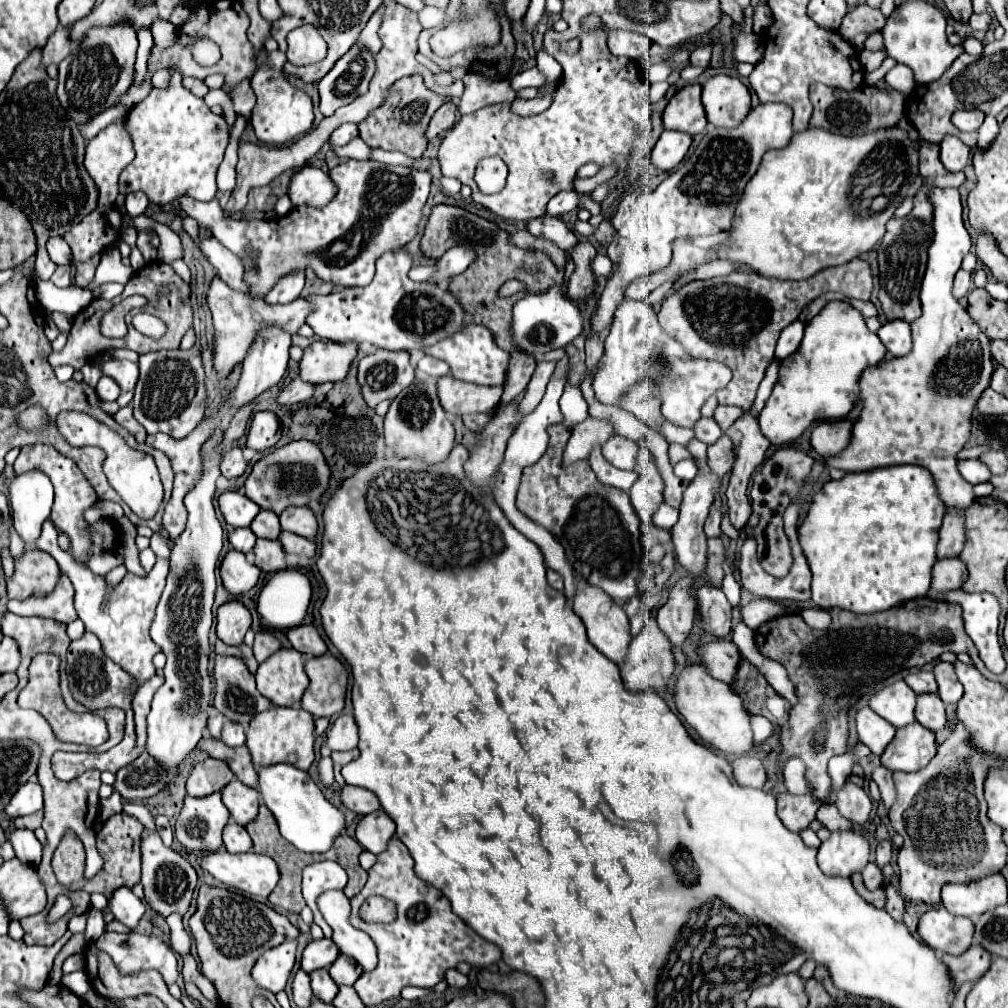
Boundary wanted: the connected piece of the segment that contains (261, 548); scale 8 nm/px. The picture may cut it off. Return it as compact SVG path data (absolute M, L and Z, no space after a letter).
M257 539L257 545L255 545L253 553L255 553L255 565L265 573L275 573L275 571L287 569L285 551L283 551L279 541Z

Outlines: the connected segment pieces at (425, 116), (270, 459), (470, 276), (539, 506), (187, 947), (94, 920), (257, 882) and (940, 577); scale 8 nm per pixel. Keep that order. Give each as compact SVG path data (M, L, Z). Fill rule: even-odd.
M403 77L397 83L393 83L387 91L387 97L381 107L369 113L369 117L359 123L361 139L369 147L381 147L385 151L401 151L409 157L421 157L427 147L425 129L433 117L433 113L445 103L447 99L429 91L423 83L423 79L417 77Z
M291 441L285 447L279 447L259 459L253 465L251 475L245 481L245 493L253 499L261 509L269 509L273 513L281 513L291 505L307 505L311 499L321 499L321 495L329 489L331 471L323 453L311 441ZM317 455L319 455L319 471L317 471Z
M435 205L431 209L431 215L425 225L425 235L421 239L421 253L425 257L437 259L447 249L451 249L455 245L473 249L475 261L461 275L453 277L449 285L450 292L456 296L461 307L465 309L465 313L469 313L473 317L475 323L487 327L493 333L495 343L499 347L503 347L507 353L519 351L511 343L511 307L523 295L513 295L513 297L503 299L503 297L499 297L499 287L509 279L519 279L527 287L525 295L545 293L553 285L563 285L563 269L555 267L551 257L543 251L521 249L521 247L513 245L511 235L507 231L499 229L495 223L491 223L479 215L473 215L461 207L455 207L455 205Z
M555 423L547 429L549 433L549 447L543 453L543 457L533 463L527 465L523 469L521 475L521 483L517 489L517 507L521 513L525 513L529 519L533 519L535 523L543 525L545 529L549 529L555 539L563 545L567 561L573 563L573 569L583 575L591 585L601 587L611 599L623 603L629 597L637 595L637 579L641 577L641 531L639 531L639 517L635 513L635 509L631 507L629 495L621 489L603 485L597 475L593 473L593 469L589 467L587 461L579 461L573 463L569 467L565 467L563 461L563 449L565 443L569 441L569 427L565 427L563 423Z
M173 913L167 917L167 923L169 923L169 929L171 929L171 949L185 957L191 953L191 937L189 933L183 929L183 923L181 923L181 915Z
M91 909L89 921L87 921L87 929L85 929L85 939L91 943L91 941L97 941L103 933L105 933L105 921L103 921L103 915L101 915L101 911Z
M225 849L203 857L201 867L225 887L235 887L249 895L267 897L279 881L277 865L267 855L227 853Z
M959 559L937 561L933 567L933 581L927 591L927 597L933 601L945 601L945 593L959 589L967 581L967 567Z

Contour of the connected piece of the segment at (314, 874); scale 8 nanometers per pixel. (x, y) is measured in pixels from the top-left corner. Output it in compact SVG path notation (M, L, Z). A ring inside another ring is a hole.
M321 861L303 869L303 899L313 911L313 921L321 927L324 937L332 937L332 929L317 909L317 897L327 890L343 890L348 882L346 871L335 861Z

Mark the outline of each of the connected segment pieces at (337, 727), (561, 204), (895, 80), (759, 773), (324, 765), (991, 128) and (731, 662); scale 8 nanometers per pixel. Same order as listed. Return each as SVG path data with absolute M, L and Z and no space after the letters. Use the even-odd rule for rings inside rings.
M341 715L333 723L327 733L327 741L331 751L351 751L357 747L357 723L353 715Z
M557 193L549 203L547 203L547 215L551 213L553 217L559 217L563 213L569 213L569 211L577 211L581 209L581 203L579 203L579 193Z
M895 65L887 75L885 81L889 83L889 87L893 87L899 93L909 95L915 89L915 79L913 79L913 71L907 65Z
M743 755L733 761L733 777L739 785L763 787L765 783L765 769L763 763L753 755Z
M321 757L319 765L317 765L317 771L319 771L319 779L325 787L333 789L333 763L331 763L331 757Z
M987 115L985 117L985 121L983 121L983 125L979 127L979 139L977 139L977 149L979 151L985 151L989 145L991 145L991 141L996 138L1000 130L998 121L995 117L991 117L991 115Z
M719 639L713 643L707 643L699 649L699 657L703 659L703 663L707 665L707 671L725 683L733 683L737 667L741 663L741 655L739 649L735 647L735 643Z

